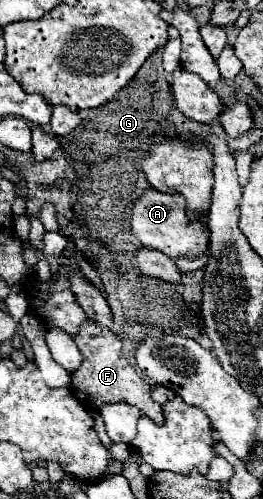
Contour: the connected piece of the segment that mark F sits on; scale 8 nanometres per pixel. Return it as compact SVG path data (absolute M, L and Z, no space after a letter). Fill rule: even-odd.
M84 321L84 325L80 325L80 331L74 337L74 341L76 341L84 361L78 367L78 371L72 373L70 391L88 411L98 411L102 405L108 405L108 403L130 403L130 405L138 407L146 417L150 417L156 425L164 423L162 405L152 401L148 383L128 365L126 357L122 357L122 343L112 331L100 329L100 325L96 325L92 321Z

